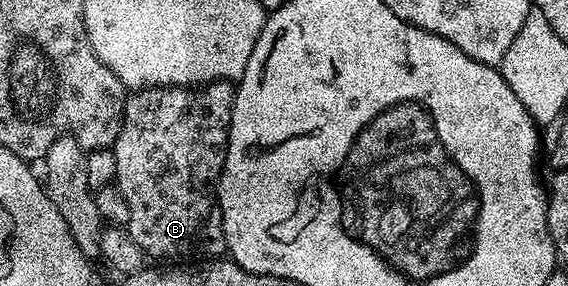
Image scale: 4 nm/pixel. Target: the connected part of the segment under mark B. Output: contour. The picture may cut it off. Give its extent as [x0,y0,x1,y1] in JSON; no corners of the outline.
[114,81,234,260]

